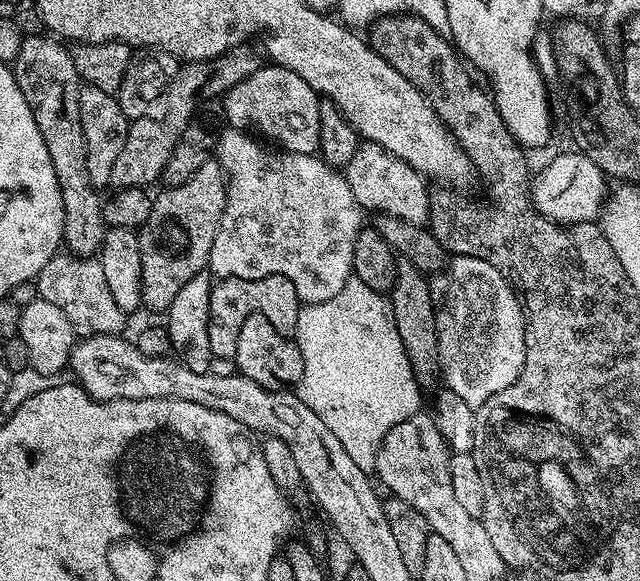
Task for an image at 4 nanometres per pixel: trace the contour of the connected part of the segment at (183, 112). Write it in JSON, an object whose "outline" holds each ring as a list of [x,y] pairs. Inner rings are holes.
{"outline":[[[238,47],[229,49],[223,56],[213,57],[209,61],[191,61],[182,64],[175,79],[168,84],[163,94],[151,103],[149,113],[130,122],[127,131],[127,143],[115,159],[115,167],[111,167],[109,185],[117,189],[131,187],[149,187],[152,181],[161,181],[161,172],[175,151],[175,143],[179,135],[187,127],[197,110],[205,102],[224,96],[231,87],[250,77],[259,67],[258,62],[247,61],[245,49]]]}

